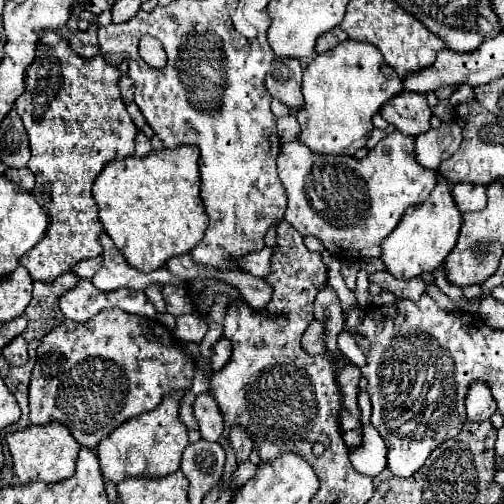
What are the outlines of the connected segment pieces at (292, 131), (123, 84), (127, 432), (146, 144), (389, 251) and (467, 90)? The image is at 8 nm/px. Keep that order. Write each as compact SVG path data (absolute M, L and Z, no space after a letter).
M289 113L285 117L277 117L275 119L275 125L277 125L279 137L281 137L283 143L297 139L297 135L299 135L299 123L295 119L295 113Z
M123 75L123 77L119 79L119 91L121 91L121 97L123 97L125 103L131 103L131 101L133 101L135 87L133 87L133 81L131 81L127 75Z
M183 393L167 395L153 411L145 415L137 415L137 419L129 419L113 435L105 437L99 443L99 463L101 473L111 483L123 481L127 477L165 477L169 473L175 473L181 463L181 451L189 445L187 439L187 427L177 417L179 399Z
M137 131L137 137L135 137L135 153L137 155L147 155L149 151L151 151L149 137L143 131Z
M441 177L429 199L417 207L409 207L399 227L381 243L383 249L381 261L385 263L385 269L393 277L401 279L413 279L425 271L435 271L453 251L459 237L459 227L461 227L461 213L453 203L447 179Z
M461 85L449 98L449 103L453 106L458 106L462 103L467 103L475 98L473 88L468 85Z

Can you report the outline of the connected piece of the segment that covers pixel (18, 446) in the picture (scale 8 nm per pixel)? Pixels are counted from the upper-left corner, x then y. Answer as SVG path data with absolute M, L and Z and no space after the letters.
M51 421L49 425L31 425L15 433L7 433L5 437L11 457L13 457L13 471L21 483L29 481L43 481L43 483L57 483L65 477L75 473L75 459L79 453L79 443L71 437L65 425Z

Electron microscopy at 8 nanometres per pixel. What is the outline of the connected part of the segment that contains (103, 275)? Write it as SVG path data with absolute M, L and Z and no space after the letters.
M101 235L101 245L103 245L103 267L93 275L93 285L99 291L117 291L121 287L131 289L131 291L145 291L149 285L155 283L173 283L173 285L183 285L183 281L175 279L165 267L143 273L135 267L129 267L125 263L125 257L117 251L115 243L109 239L109 235Z

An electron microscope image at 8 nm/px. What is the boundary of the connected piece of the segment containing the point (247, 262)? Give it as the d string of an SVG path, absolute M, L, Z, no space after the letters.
M263 247L261 251L251 253L249 257L243 257L239 265L255 277L265 277L271 271L271 255L273 255L273 247Z

